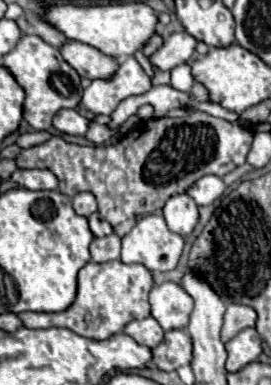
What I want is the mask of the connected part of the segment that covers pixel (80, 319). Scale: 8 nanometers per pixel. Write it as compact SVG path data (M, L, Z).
M122 261L108 263L86 263L78 273L78 295L76 301L60 313L20 313L22 325L28 329L46 329L46 327L64 327L82 337L90 339L108 339L124 329L126 323L134 319L146 319L150 315L148 293L154 281L146 267L126 265Z

